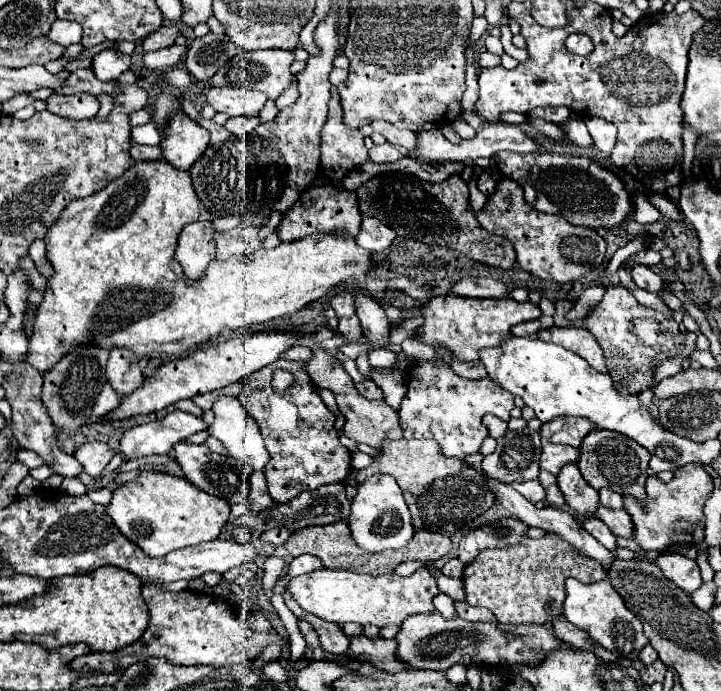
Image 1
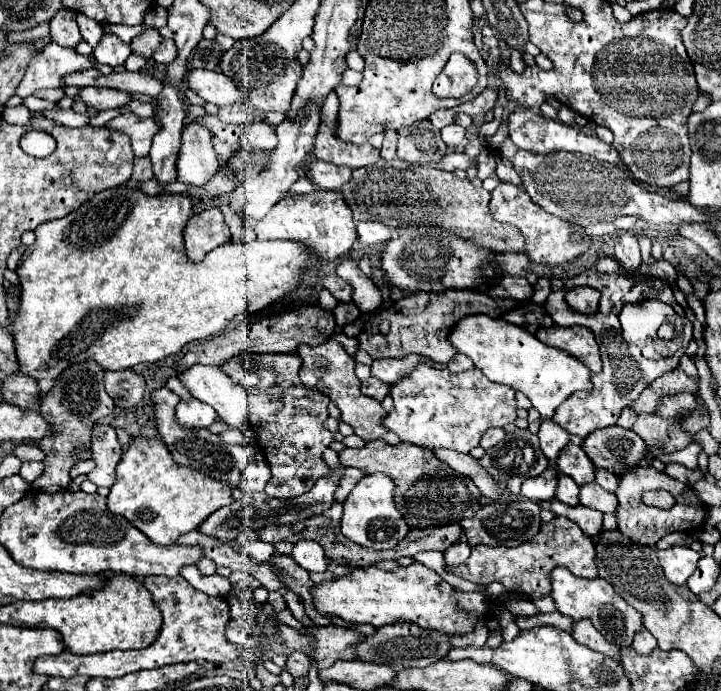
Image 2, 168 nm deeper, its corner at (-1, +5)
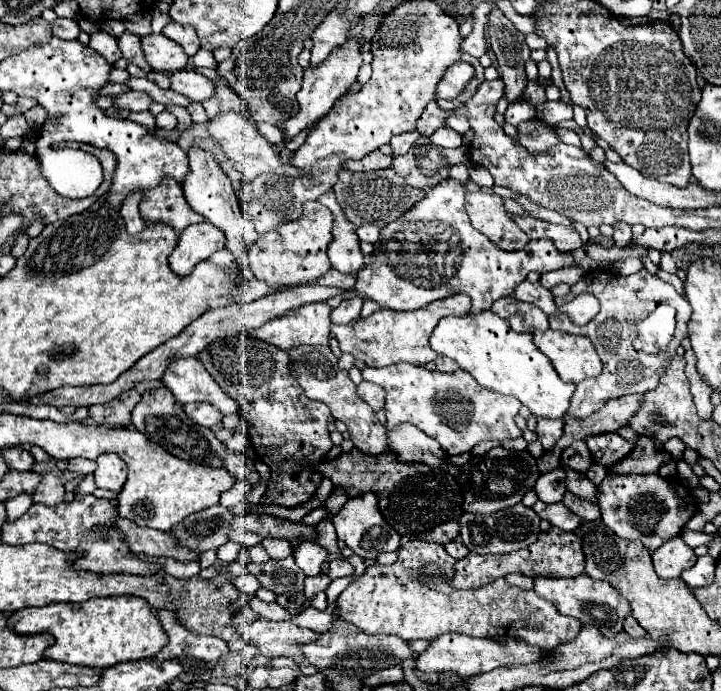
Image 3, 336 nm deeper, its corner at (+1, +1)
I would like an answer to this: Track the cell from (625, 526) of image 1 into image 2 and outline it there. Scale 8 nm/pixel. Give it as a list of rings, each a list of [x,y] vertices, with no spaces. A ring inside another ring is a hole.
[[[589,484],[589,486],[581,486],[581,494],[579,494],[579,502],[587,508],[605,512],[605,514],[615,514],[617,512],[617,496],[601,490],[601,486],[597,484]]]

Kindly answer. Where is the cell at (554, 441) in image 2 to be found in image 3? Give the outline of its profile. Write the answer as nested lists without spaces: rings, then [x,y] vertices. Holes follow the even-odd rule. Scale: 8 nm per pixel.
[[[537,418],[537,438],[543,450],[551,450],[551,446],[561,438],[561,434],[563,434],[563,420]]]

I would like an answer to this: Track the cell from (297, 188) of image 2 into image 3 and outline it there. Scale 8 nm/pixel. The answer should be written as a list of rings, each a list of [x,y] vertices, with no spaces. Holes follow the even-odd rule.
[[[335,192],[323,194],[319,198],[319,202],[325,204],[335,218],[333,242],[327,250],[333,268],[337,268],[341,272],[351,272],[351,274],[359,272],[365,258],[361,254],[361,248],[359,248],[359,236],[355,234],[355,226],[351,226],[351,222],[347,222],[347,218],[343,218],[343,210],[339,210],[339,204],[335,200]]]

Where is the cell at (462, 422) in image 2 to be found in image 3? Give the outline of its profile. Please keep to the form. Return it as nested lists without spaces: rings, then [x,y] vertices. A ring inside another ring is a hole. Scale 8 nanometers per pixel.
[[[403,362],[385,368],[365,368],[361,374],[363,380],[383,386],[387,392],[386,428],[397,426],[399,422],[413,422],[425,434],[435,438],[449,456],[469,452],[483,440],[507,440],[521,436],[521,430],[515,424],[521,402],[513,396],[497,394],[479,386],[473,376],[463,370],[443,374]]]

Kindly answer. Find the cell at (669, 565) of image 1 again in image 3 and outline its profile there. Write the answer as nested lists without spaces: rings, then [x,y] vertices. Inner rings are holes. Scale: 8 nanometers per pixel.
[[[681,536],[667,540],[663,546],[659,546],[659,550],[651,552],[651,556],[655,572],[661,578],[679,578],[681,572],[697,560],[693,548],[687,546]]]

